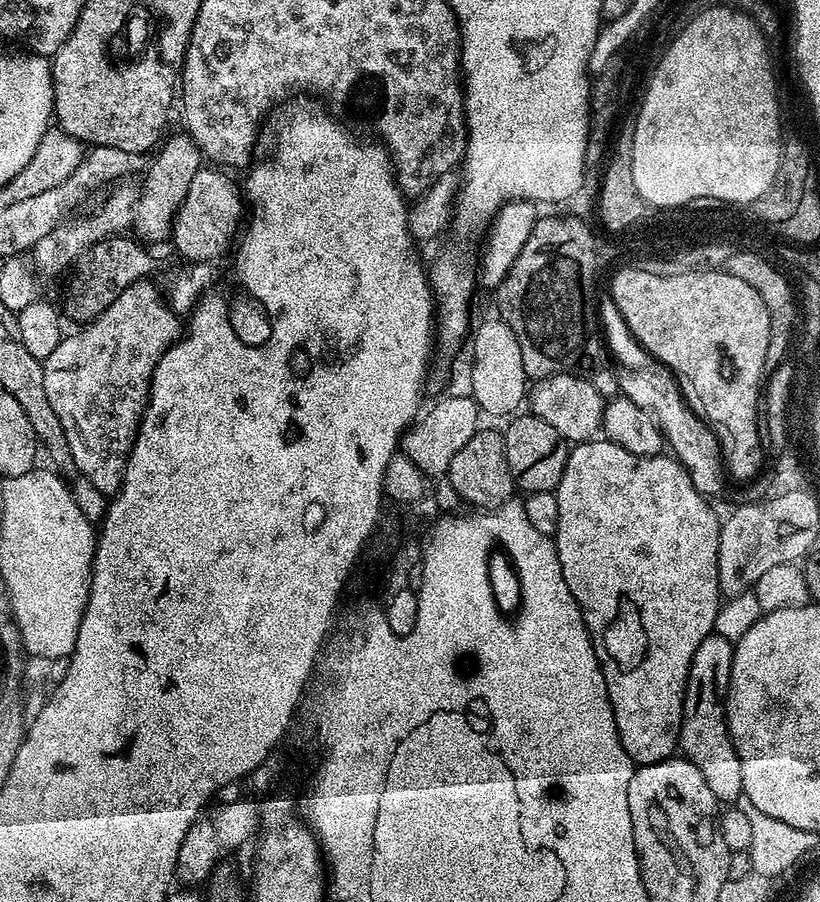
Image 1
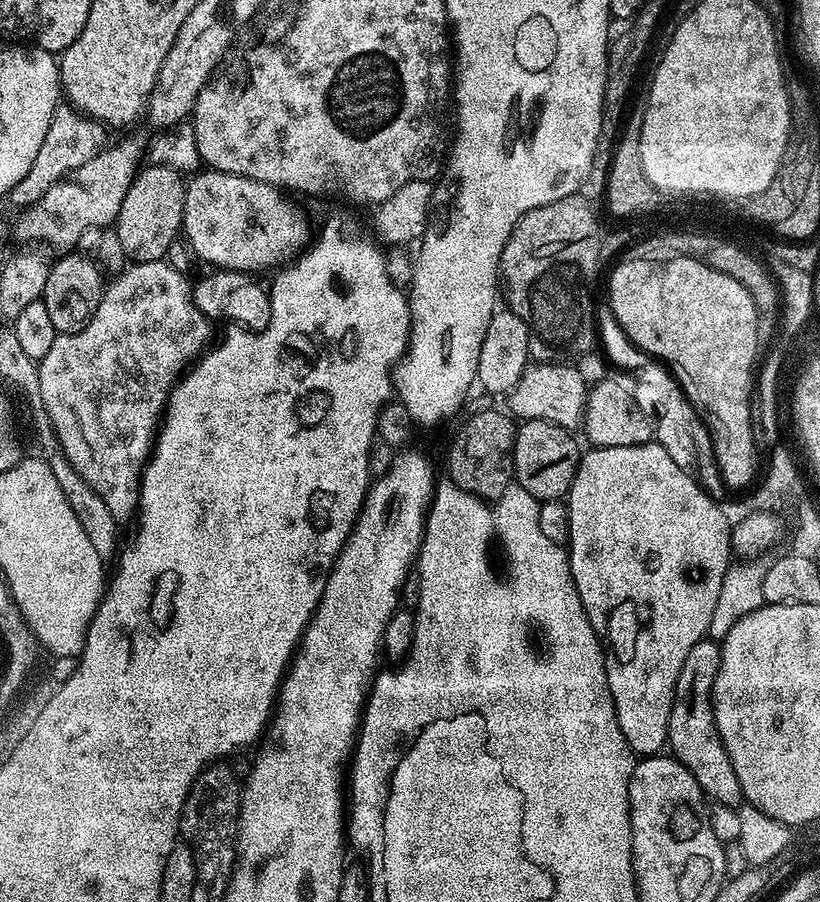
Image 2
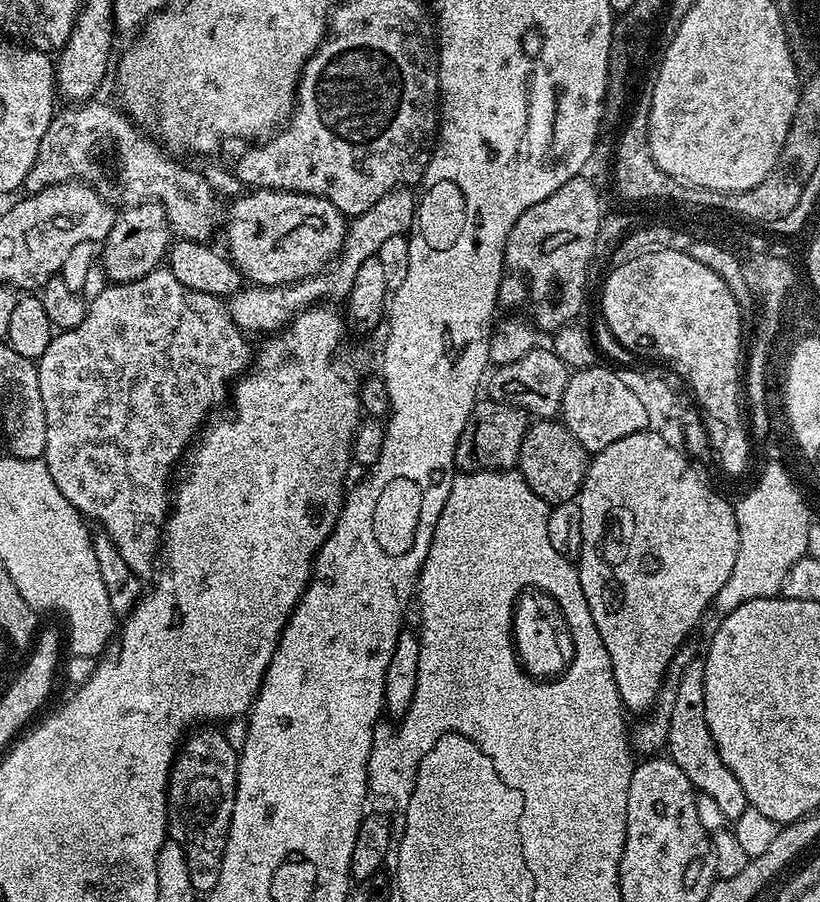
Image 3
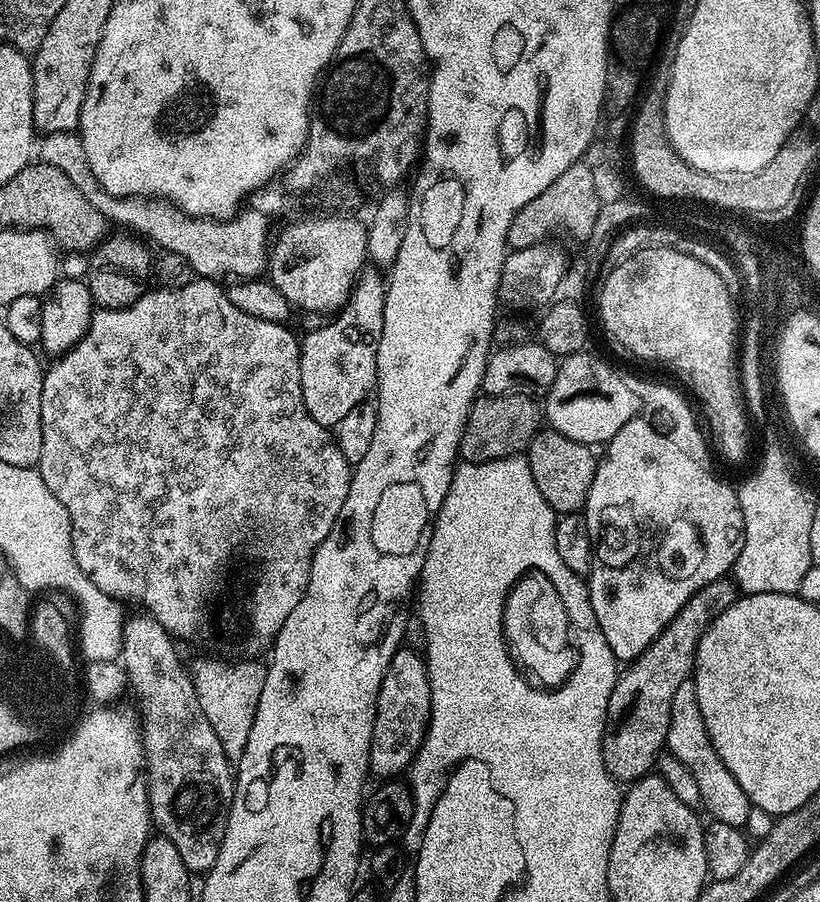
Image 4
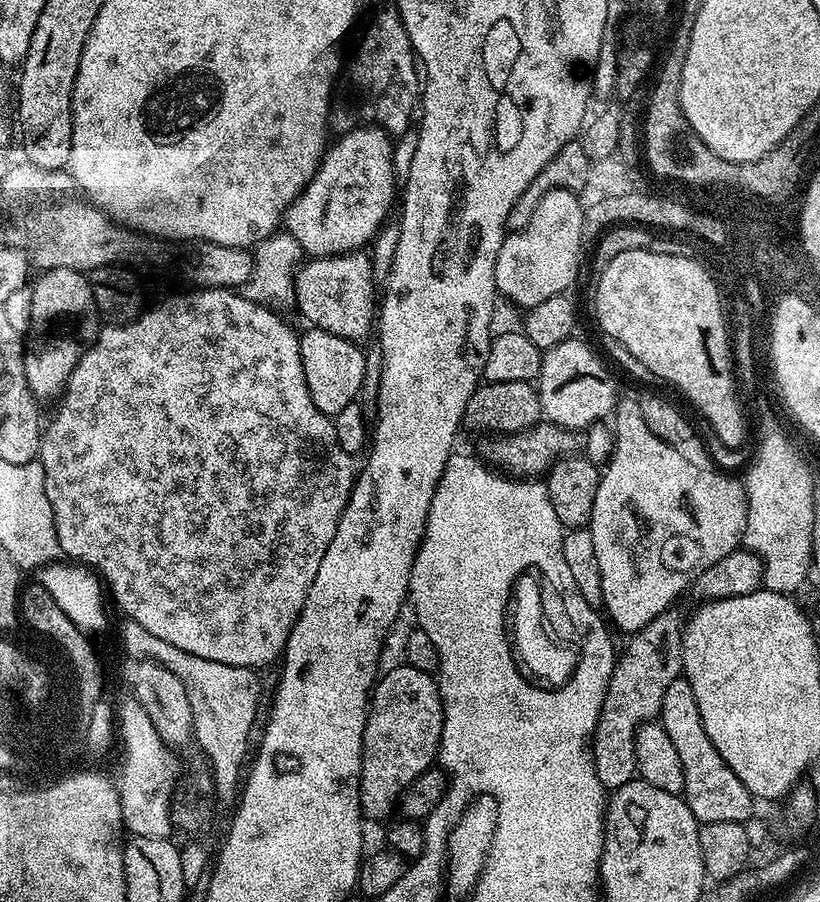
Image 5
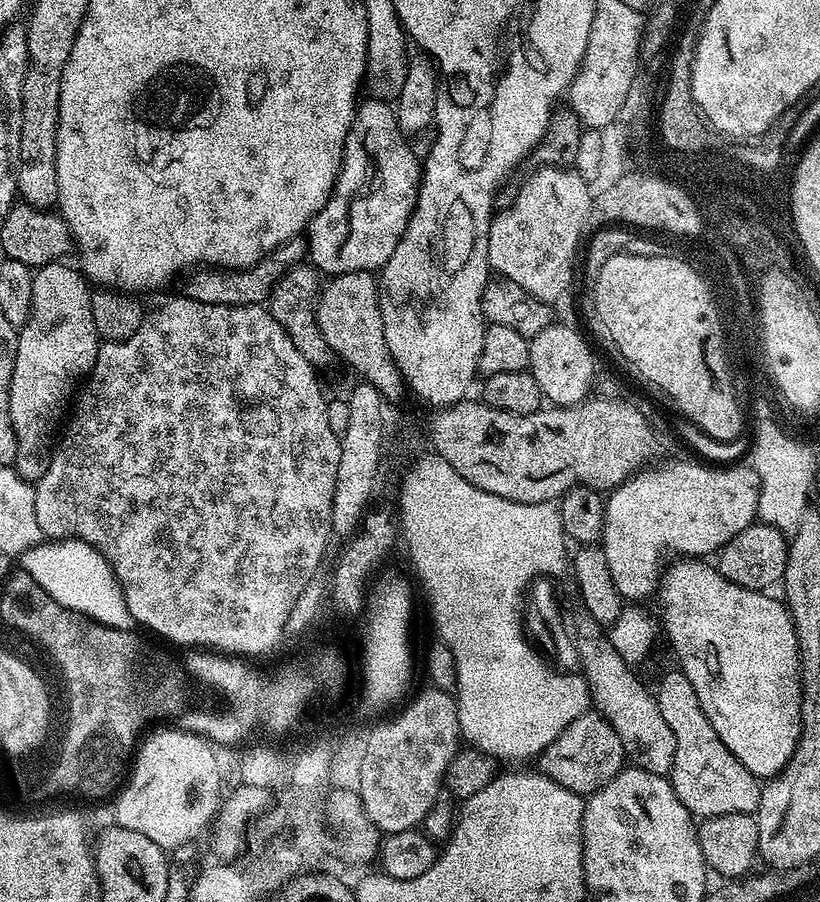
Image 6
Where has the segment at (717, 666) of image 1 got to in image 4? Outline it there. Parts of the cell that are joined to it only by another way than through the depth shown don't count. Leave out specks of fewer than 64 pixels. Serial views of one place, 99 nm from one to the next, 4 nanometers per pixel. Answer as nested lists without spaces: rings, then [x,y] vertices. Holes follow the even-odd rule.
[[[689,678],[678,686],[674,693],[674,702],[670,702],[670,730],[668,731],[667,751],[698,782],[698,794],[703,811],[708,811],[711,819],[718,823],[729,823],[743,829],[747,822],[747,815],[753,808],[746,798],[746,790],[738,786],[738,778],[726,770],[722,758],[718,758],[718,750],[714,750],[714,742],[710,742],[710,734],[706,734],[706,722],[702,722],[702,710],[698,707],[698,690]]]

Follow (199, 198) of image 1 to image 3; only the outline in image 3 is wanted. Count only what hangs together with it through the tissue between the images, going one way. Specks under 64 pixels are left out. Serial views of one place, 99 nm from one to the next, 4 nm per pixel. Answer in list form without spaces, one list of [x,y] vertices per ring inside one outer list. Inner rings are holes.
[[[262,188],[259,190],[248,190],[243,194],[235,197],[231,201],[232,204],[226,208],[226,224],[228,220],[228,250],[226,256],[232,261],[245,281],[251,282],[253,285],[264,285],[274,288],[277,286],[289,285],[298,281],[310,278],[312,275],[320,272],[324,266],[334,259],[340,252],[340,247],[343,246],[344,236],[347,234],[348,224],[344,213],[338,211],[330,202],[326,202],[326,198],[318,198],[310,194],[302,194],[301,192],[276,192],[272,188]]]

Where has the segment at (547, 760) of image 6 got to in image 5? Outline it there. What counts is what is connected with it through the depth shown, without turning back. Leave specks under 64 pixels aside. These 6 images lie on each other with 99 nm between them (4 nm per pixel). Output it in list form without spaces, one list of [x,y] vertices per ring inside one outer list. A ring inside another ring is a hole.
[[[676,610],[658,614],[658,618],[651,620],[645,628],[631,633],[629,640],[632,641],[619,653],[590,741],[596,777],[605,790],[626,786],[637,775],[634,750],[636,732],[643,724],[659,717],[666,686],[681,679],[685,623],[685,617],[680,617]]]

